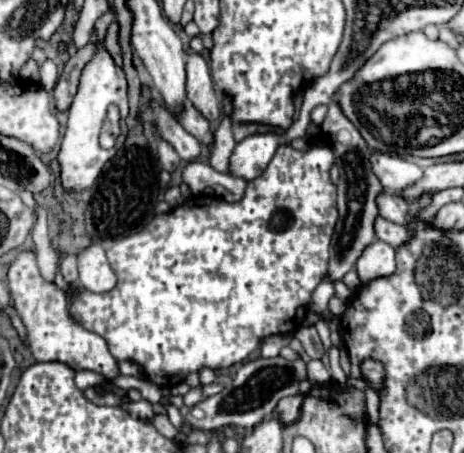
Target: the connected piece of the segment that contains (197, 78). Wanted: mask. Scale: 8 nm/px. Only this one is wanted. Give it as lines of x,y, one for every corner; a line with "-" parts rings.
199,53
187,57
187,97
205,119
217,121
221,117
221,103
215,95
209,67

